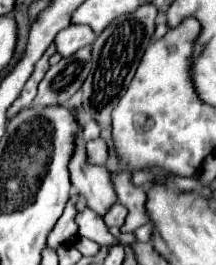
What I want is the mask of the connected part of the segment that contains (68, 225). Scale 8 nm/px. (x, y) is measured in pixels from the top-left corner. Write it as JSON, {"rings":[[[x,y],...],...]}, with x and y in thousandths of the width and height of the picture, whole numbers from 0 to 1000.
{"rings":[[[319,751],[292,811],[273,819],[273,834],[255,842],[245,872],[227,879],[227,902],[218,902],[218,925],[264,940],[273,925],[292,917],[319,917],[347,902],[356,887],[356,842],[347,842],[347,811],[356,811],[356,789],[338,781],[338,751]]]}

